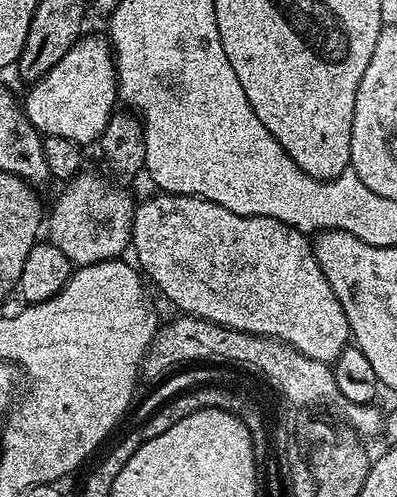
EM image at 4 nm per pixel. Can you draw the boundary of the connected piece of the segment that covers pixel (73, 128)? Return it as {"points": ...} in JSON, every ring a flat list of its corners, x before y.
{"points":[[82,35,47,74,29,86,24,97,28,119,46,137,72,139,89,147,102,136,118,98,118,76,114,70,114,51,105,36]]}

